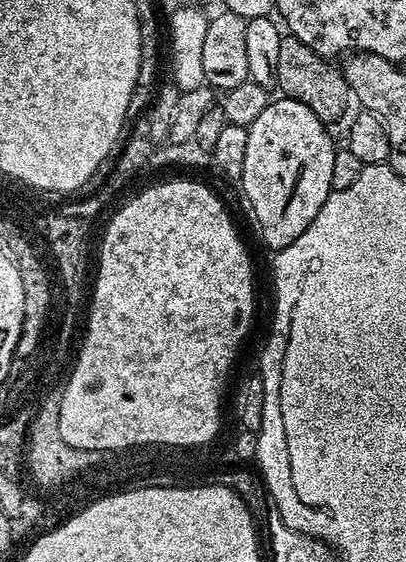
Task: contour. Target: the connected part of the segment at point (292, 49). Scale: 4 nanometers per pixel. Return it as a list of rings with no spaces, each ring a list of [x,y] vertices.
[[[290,32],[283,34],[281,49],[277,55],[277,90],[280,95],[305,104],[324,124],[332,124],[347,110],[347,98],[352,97],[347,81],[343,79],[343,71],[334,61],[313,52],[301,40],[297,40]]]

